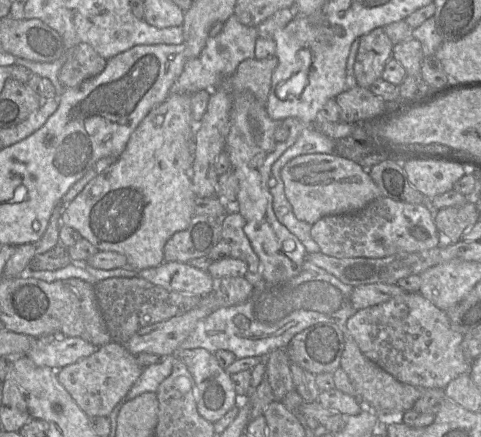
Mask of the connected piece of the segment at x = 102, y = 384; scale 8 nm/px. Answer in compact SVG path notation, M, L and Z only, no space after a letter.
M114 341L98 347L97 351L57 371L60 383L70 393L79 407L88 415L107 416L123 399L142 373L136 355L130 353L124 344Z

